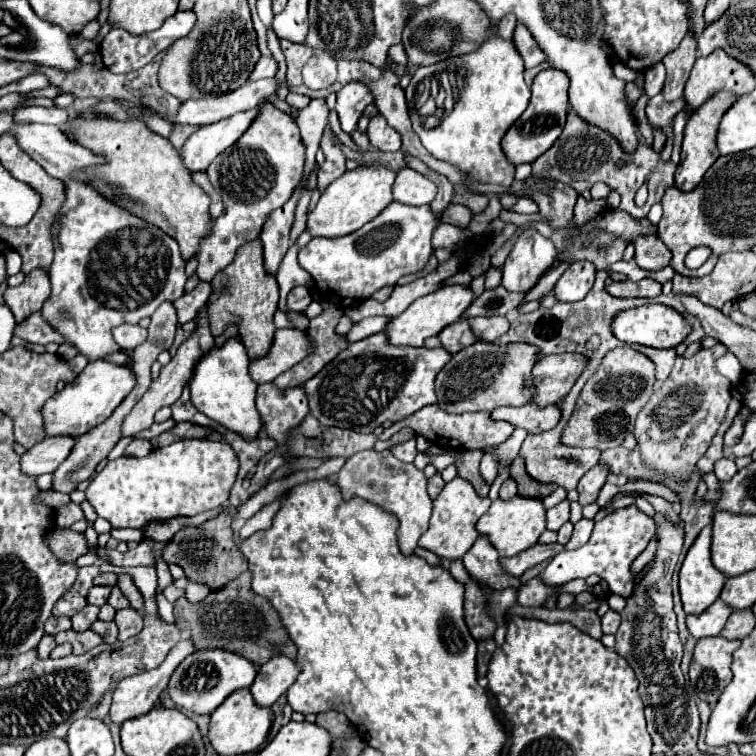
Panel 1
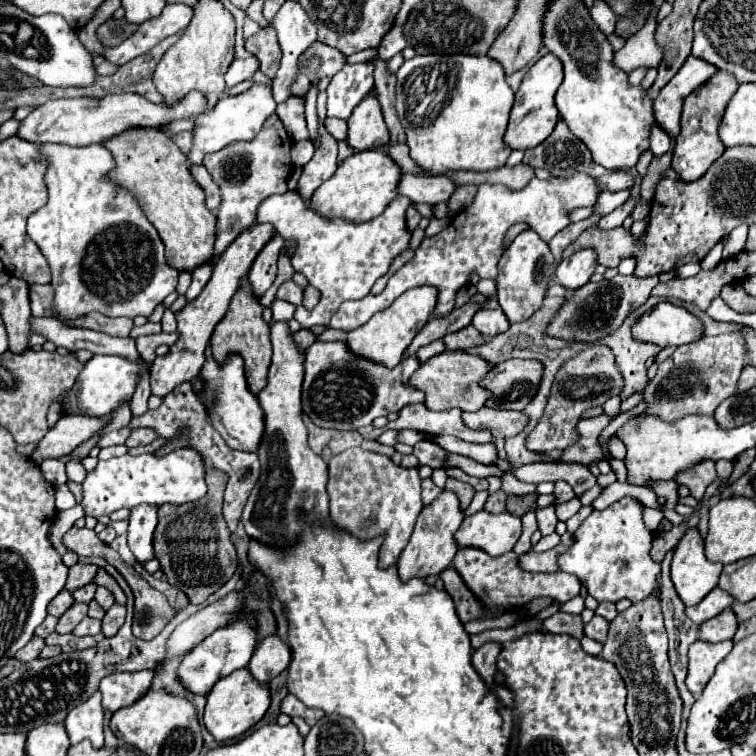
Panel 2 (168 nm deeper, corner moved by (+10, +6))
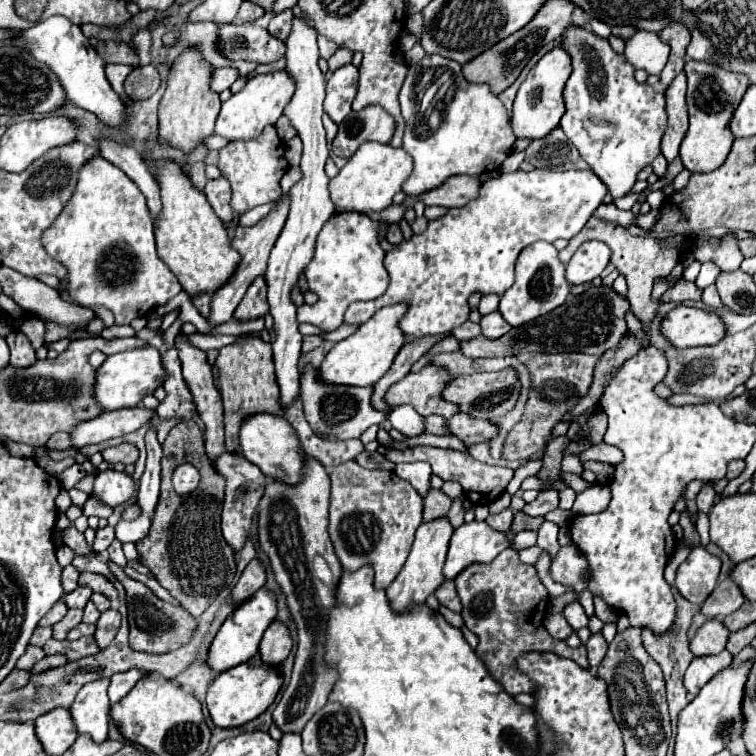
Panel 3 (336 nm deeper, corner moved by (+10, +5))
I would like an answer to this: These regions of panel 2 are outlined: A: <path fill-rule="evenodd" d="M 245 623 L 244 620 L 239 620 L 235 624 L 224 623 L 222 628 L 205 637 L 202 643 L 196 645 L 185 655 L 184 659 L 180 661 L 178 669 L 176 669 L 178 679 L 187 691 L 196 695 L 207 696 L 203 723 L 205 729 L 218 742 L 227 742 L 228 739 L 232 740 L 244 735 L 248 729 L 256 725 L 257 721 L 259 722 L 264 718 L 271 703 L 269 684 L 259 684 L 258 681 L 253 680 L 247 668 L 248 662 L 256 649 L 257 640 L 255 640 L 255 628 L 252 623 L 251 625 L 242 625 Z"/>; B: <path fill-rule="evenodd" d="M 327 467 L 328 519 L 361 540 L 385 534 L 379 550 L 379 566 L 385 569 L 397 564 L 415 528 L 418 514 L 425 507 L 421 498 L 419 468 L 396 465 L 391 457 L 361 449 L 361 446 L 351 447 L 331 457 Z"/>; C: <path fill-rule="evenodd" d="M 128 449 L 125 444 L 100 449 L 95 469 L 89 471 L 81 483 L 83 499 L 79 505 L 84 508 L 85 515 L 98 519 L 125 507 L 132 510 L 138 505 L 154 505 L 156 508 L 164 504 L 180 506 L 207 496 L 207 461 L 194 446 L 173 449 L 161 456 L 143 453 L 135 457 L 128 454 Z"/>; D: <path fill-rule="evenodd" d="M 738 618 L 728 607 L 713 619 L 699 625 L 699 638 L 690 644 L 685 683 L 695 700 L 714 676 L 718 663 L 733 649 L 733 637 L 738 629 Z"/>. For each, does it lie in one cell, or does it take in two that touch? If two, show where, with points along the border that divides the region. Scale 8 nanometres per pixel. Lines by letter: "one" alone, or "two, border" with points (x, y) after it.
A: two, border (246, 668), (233, 670), (221, 678), (207, 693), (207, 696)
B: one
C: two, border (127, 454), (113, 457), (99, 460)
D: two, border (699, 638), (711, 642), (732, 640)

